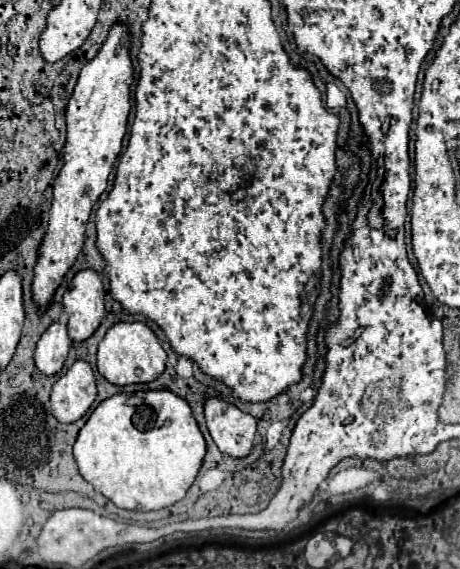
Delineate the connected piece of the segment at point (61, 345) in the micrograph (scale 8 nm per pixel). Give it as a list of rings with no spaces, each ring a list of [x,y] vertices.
[[[66,319],[52,323],[36,345],[36,355],[34,355],[36,367],[44,375],[56,375],[64,367],[70,345],[72,345],[72,341],[66,333]]]

